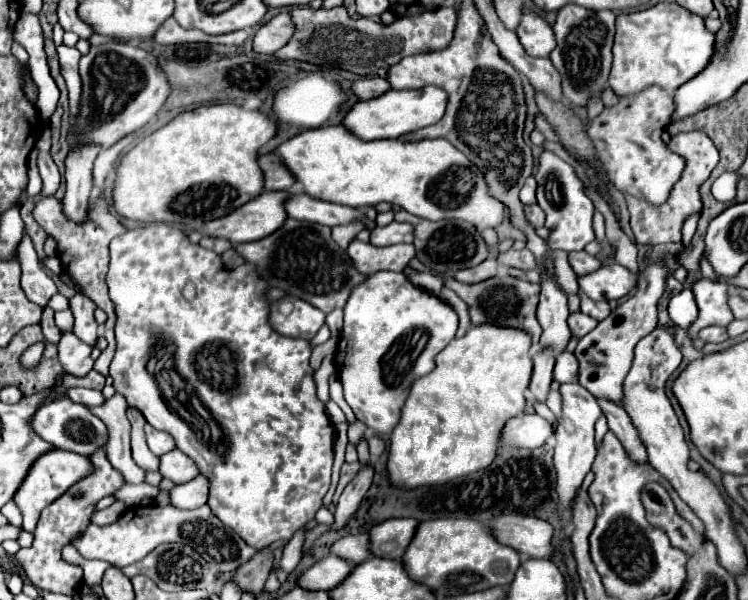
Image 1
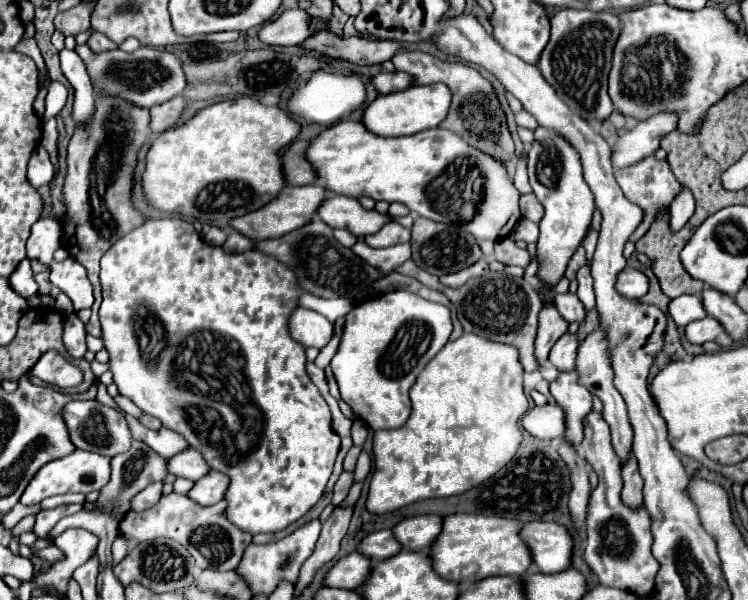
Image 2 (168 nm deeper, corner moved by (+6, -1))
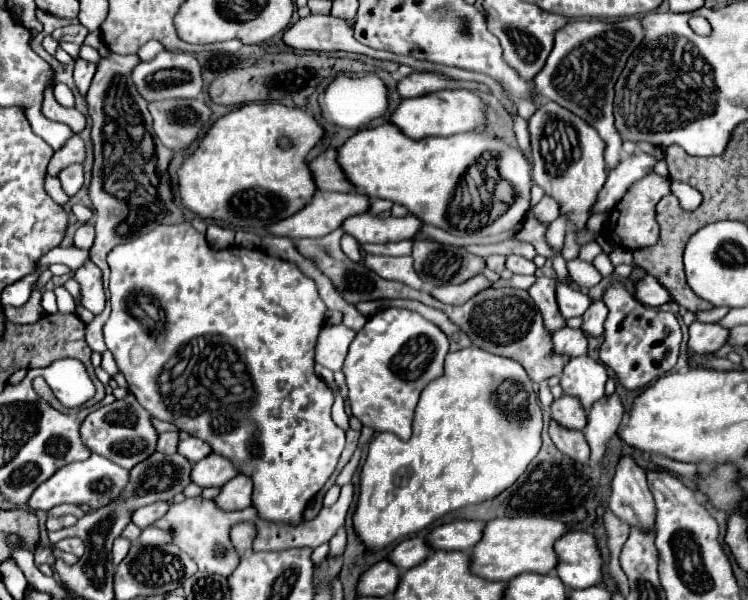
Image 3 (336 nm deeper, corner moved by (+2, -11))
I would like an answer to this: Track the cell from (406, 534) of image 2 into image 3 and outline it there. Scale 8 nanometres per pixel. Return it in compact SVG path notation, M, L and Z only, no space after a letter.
M454 520L432 530L428 544L434 550L472 550L484 532L486 522L480 520Z

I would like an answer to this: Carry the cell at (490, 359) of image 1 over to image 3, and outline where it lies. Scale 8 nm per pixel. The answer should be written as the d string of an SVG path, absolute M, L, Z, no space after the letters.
M474 346L448 354L444 374L432 380L420 396L410 440L382 432L368 446L368 456L360 470L360 496L352 516L358 540L368 552L378 552L402 536L428 528L454 510L492 500L522 476L542 446L540 434L542 412L538 398L532 380L518 362Z

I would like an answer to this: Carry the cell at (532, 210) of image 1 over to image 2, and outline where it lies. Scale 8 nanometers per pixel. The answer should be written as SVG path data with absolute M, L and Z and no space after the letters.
M524 194L524 196L520 196L520 212L524 218L528 218L532 222L540 222L544 208L540 206L540 202L536 202L534 194Z

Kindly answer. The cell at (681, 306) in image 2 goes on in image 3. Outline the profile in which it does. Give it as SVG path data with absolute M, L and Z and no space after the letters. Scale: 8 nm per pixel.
M722 306L722 308L712 308L712 310L708 310L708 312L698 312L696 314L696 318L700 320L700 322L718 322L724 314L728 314L728 306Z

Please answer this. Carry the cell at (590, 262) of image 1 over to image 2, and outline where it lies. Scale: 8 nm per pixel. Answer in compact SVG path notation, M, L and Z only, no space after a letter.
M584 264L578 274L576 274L576 280L578 280L578 298L580 302L584 304L586 310L592 310L596 306L596 298L594 298L594 288L592 288L592 276L590 276L590 266Z

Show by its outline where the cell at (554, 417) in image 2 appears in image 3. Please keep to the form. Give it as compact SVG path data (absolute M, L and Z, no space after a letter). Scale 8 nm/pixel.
M562 396L552 402L552 420L564 424L572 430L582 430L586 426L586 410L576 396Z

